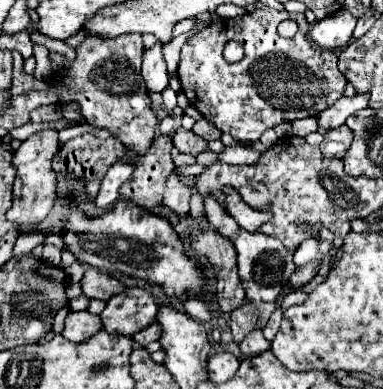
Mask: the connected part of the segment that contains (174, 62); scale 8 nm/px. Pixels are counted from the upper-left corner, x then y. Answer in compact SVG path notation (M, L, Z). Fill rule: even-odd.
M197 22L195 26L187 33L180 34L177 37L174 37L171 42L167 44L162 44L162 51L163 55L167 64L167 69L169 72L176 74L178 65L180 62L180 52L181 48L183 47L184 43L193 36L193 34L196 34L199 32L199 30L202 30L207 26L204 22Z

